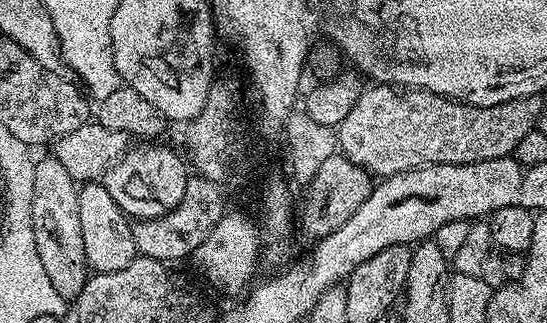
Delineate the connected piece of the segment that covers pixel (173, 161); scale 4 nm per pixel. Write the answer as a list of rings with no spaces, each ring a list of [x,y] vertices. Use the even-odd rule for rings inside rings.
[[[132,147],[111,169],[104,172],[101,182],[109,190],[109,194],[113,194],[113,202],[117,202],[117,206],[121,206],[128,217],[152,220],[169,214],[182,202],[189,168],[182,155],[179,157],[167,148],[139,147],[143,148]]]

